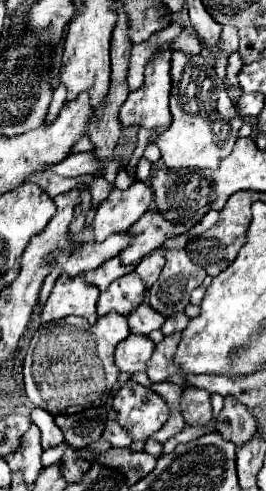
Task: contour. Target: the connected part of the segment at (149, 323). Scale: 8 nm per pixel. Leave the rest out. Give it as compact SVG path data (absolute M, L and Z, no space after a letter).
M142 303L140 307L136 307L134 311L128 313L128 325L132 333L138 335L148 335L154 329L160 329L164 323L164 317L158 315L148 303Z

